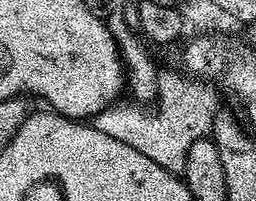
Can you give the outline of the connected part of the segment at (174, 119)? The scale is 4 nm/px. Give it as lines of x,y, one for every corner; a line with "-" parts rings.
162,69
158,76
158,94
155,101
157,114
152,114
152,109
138,105
133,100
118,100
97,114
95,124
99,132
107,132
107,136
123,140
123,144
135,148
135,152
143,152
147,160
155,160
159,168
180,175
187,164
187,152
191,144
212,131
215,117
212,100
205,98
204,88
193,82
196,81
184,73
176,74
173,70

